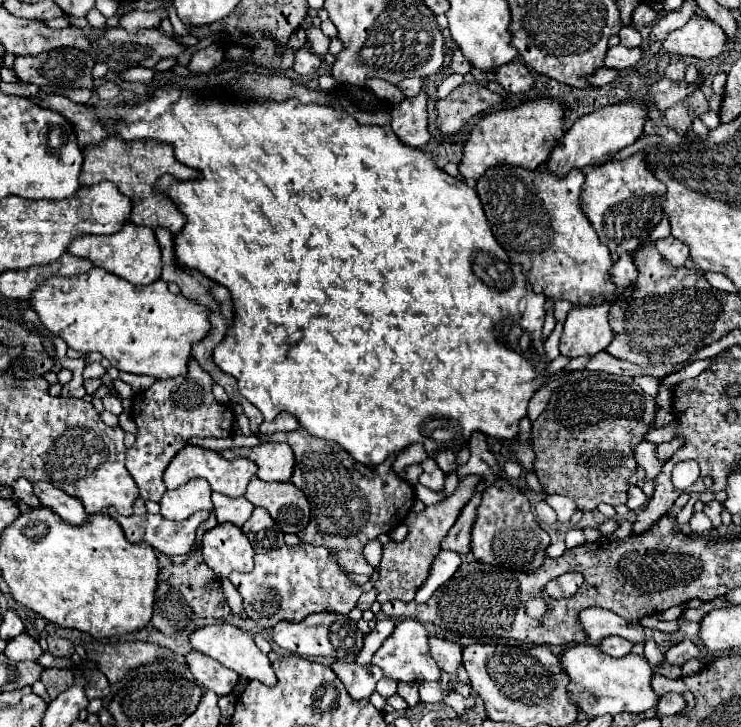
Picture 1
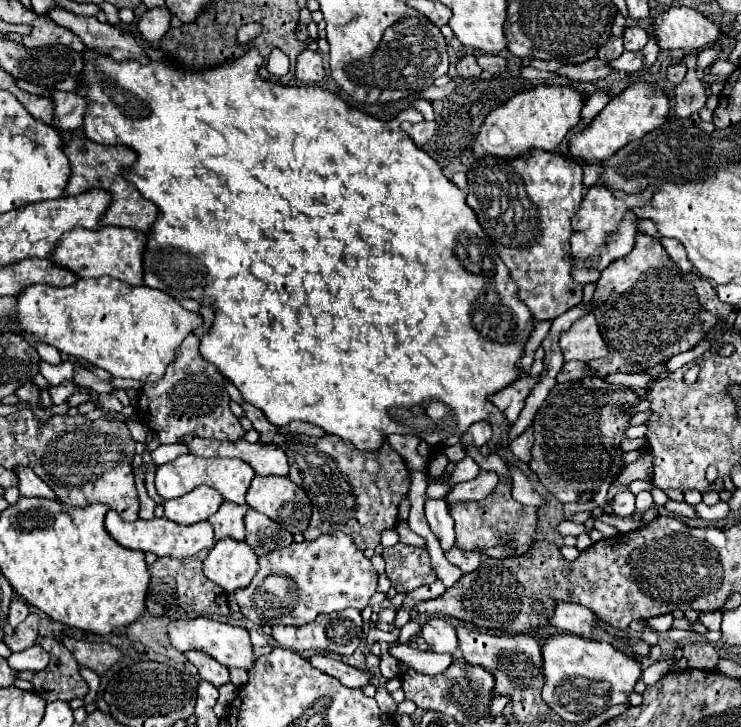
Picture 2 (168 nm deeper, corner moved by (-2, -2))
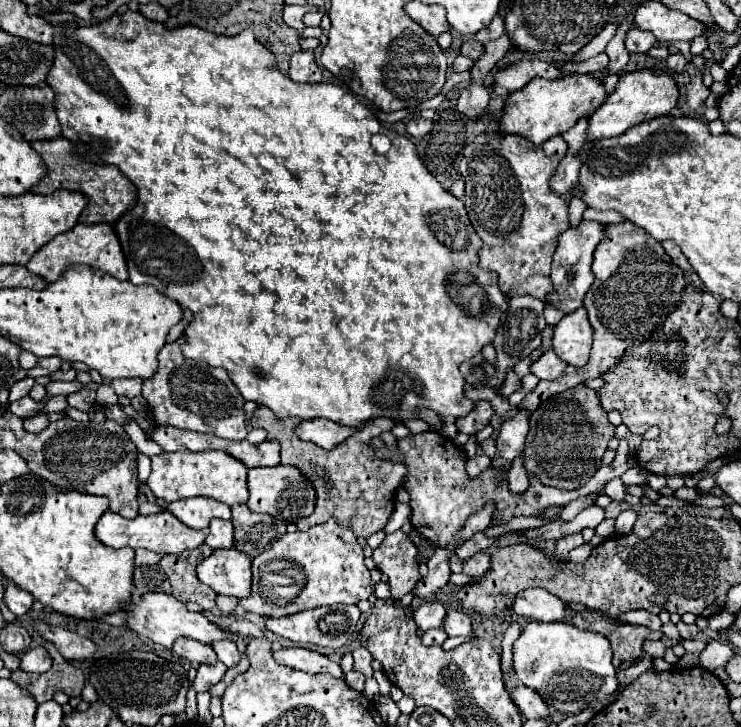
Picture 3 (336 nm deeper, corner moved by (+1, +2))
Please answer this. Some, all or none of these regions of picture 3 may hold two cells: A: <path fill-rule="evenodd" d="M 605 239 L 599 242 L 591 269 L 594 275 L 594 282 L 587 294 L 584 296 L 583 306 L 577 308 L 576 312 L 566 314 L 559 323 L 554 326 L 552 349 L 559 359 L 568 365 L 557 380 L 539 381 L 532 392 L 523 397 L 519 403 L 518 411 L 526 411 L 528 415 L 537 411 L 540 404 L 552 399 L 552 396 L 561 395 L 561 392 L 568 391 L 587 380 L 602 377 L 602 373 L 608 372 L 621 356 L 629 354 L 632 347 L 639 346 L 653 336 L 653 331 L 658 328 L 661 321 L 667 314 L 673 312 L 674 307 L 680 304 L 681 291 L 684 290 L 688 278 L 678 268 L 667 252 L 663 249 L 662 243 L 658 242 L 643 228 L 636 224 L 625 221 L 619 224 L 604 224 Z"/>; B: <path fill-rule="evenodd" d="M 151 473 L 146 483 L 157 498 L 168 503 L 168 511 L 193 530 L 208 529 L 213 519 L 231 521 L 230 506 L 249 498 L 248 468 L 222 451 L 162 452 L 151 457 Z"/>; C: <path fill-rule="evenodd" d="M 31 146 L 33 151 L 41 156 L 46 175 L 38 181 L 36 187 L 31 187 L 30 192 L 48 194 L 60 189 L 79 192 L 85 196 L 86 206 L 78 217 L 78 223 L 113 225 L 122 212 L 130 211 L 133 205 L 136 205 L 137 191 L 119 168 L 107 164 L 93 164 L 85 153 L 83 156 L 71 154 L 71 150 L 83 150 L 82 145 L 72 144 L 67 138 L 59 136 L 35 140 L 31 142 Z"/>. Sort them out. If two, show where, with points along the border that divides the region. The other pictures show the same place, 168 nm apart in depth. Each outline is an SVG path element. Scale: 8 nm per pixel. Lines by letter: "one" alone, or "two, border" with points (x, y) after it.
A: two, border (583, 305), (592, 329), (591, 348), (587, 362), (584, 365), (581, 367), (568, 365)
B: two, border (168, 503), (176, 499), (204, 495), (218, 499), (229, 506)
C: one

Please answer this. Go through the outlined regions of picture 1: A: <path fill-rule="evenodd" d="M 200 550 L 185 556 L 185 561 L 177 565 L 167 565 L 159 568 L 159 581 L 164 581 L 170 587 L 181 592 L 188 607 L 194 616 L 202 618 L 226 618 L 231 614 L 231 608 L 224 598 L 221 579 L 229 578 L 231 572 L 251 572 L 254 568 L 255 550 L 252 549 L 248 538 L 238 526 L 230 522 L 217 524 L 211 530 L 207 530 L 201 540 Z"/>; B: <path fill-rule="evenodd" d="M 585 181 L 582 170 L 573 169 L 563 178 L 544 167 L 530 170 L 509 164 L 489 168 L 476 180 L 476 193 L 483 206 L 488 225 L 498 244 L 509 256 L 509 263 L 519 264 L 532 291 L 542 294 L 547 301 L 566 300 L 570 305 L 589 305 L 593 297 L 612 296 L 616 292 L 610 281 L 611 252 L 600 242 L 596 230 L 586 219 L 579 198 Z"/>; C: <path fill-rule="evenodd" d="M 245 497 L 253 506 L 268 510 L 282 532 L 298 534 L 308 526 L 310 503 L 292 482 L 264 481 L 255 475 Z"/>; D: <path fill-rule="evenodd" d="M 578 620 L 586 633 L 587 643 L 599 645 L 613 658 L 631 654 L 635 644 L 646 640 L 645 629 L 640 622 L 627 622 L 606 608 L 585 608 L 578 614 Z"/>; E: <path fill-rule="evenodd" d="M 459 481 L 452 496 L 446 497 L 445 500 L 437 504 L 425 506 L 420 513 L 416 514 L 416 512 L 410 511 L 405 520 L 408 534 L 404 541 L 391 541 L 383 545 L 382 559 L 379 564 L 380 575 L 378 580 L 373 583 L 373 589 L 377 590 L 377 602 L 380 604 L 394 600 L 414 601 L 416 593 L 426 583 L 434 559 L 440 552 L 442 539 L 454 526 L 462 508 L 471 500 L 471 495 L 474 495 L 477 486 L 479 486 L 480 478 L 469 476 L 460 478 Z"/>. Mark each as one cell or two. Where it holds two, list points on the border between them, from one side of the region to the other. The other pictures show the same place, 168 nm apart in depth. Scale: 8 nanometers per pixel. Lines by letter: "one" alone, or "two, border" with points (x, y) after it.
A: two, border (201, 551), (200, 555), (203, 561), (221, 578)
B: one
C: one
D: two, border (634, 644), (624, 637), (612, 635), (606, 637), (599, 645)
E: one

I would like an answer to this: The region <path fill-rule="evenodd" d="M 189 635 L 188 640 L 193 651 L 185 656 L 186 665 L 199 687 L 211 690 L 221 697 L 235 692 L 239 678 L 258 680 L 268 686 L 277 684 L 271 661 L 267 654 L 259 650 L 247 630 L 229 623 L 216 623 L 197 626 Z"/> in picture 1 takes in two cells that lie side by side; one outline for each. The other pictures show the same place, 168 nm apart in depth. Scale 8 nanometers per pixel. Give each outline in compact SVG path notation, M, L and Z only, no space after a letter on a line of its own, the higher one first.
M206 624L206 626L197 626L188 640L192 645L193 651L201 652L206 656L210 656L213 660L220 662L222 666L230 670L234 670L239 678L247 678L248 680L258 680L262 684L274 686L277 684L277 679L272 669L271 661L267 654L263 654L256 646L254 638L250 632L243 630L233 624Z
M198 651L188 653L185 659L199 687L215 692L218 697L235 692L239 676L234 670Z

